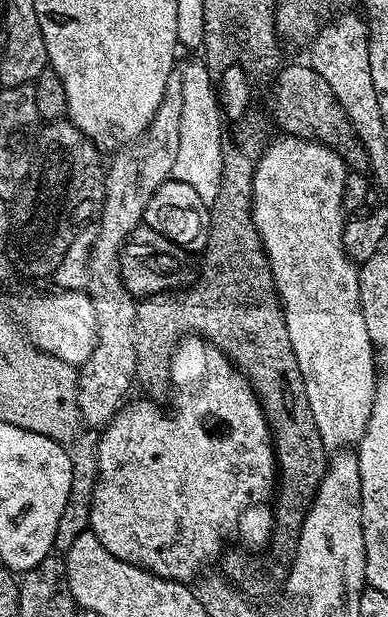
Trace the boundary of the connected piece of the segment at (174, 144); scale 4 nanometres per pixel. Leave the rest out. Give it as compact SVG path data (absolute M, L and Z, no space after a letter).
M175 74L168 78L168 86L164 90L164 98L160 102L160 106L156 110L156 114L152 118L150 125L146 127L145 132L138 137L137 140L125 145L117 153L118 158L108 164L108 171L106 174L106 197L104 198L104 210L102 215L98 217L96 221L96 242L92 244L92 254L88 260L88 276L89 282L86 287L86 293L90 297L90 301L95 307L96 313L96 324L97 324L97 338L98 342L93 348L92 354L89 355L87 362L79 367L78 382L77 382L77 402L80 405L80 412L83 418L83 423L91 429L98 430L105 427L110 422L115 413L118 412L120 407L125 401L124 396L127 394L131 384L135 383L137 376L136 370L136 346L135 346L135 310L137 308L137 299L131 295L129 290L123 284L122 271L120 270L120 254L122 253L122 247L126 245L126 240L132 234L132 230L136 230L143 223L142 215L144 210L148 206L148 202L152 202L152 194L156 194L156 190L160 190L160 186L166 180L172 177L172 166L176 166L176 153L180 150L180 122L182 121L182 113L184 107L184 90L182 89L182 78L181 75Z

